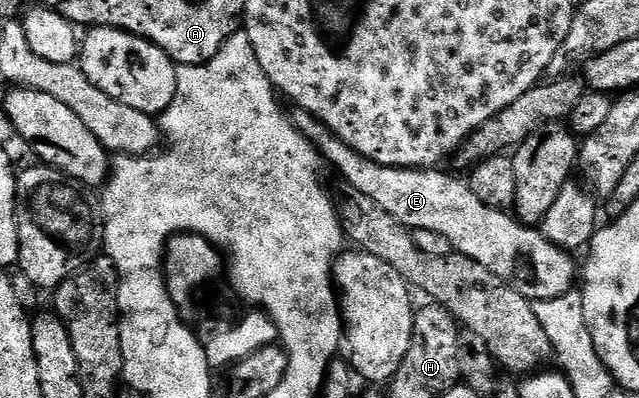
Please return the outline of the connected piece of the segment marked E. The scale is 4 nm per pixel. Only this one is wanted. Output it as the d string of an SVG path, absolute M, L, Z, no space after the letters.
M295 109L292 121L294 127L312 143L323 159L329 165L331 162L338 169L339 175L337 177L341 181L352 184L352 188L356 188L356 192L364 192L364 196L370 197L375 204L380 204L380 208L384 208L384 212L396 216L396 220L400 220L400 224L404 224L412 232L415 230L440 232L440 236L444 236L444 240L448 240L451 251L476 260L476 264L484 264L484 268L488 268L488 272L492 272L492 276L500 276L500 280L504 280L509 286L516 288L516 292L520 292L520 296L529 298L533 303L556 300L558 296L564 296L575 289L574 277L577 274L579 277L580 270L579 267L578 270L574 267L574 262L570 259L573 258L571 251L562 250L556 244L552 244L542 234L541 229L526 226L519 222L513 213L488 208L488 204L482 203L476 197L476 192L472 192L469 181L462 179L461 182L460 179L445 174L445 169L442 168L409 170L408 168L388 168L384 164L376 164L372 160L360 156L360 152L348 148L348 144L344 144L344 140L335 136L323 122L316 120L303 110Z

